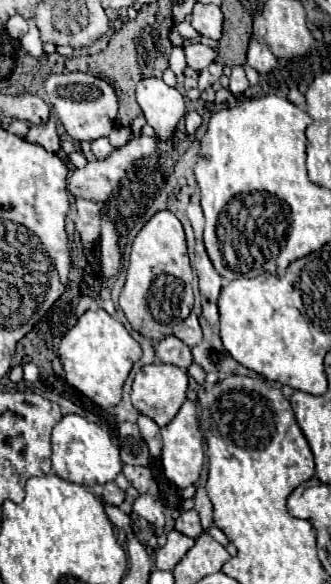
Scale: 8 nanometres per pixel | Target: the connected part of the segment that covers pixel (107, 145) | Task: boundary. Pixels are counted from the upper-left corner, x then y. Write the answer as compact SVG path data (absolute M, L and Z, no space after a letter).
M97 138L93 144L91 144L91 152L95 154L95 158L99 158L99 160L103 160L103 158L107 158L107 156L111 156L111 152L113 152L115 148L111 146L111 142L109 142L109 138Z

